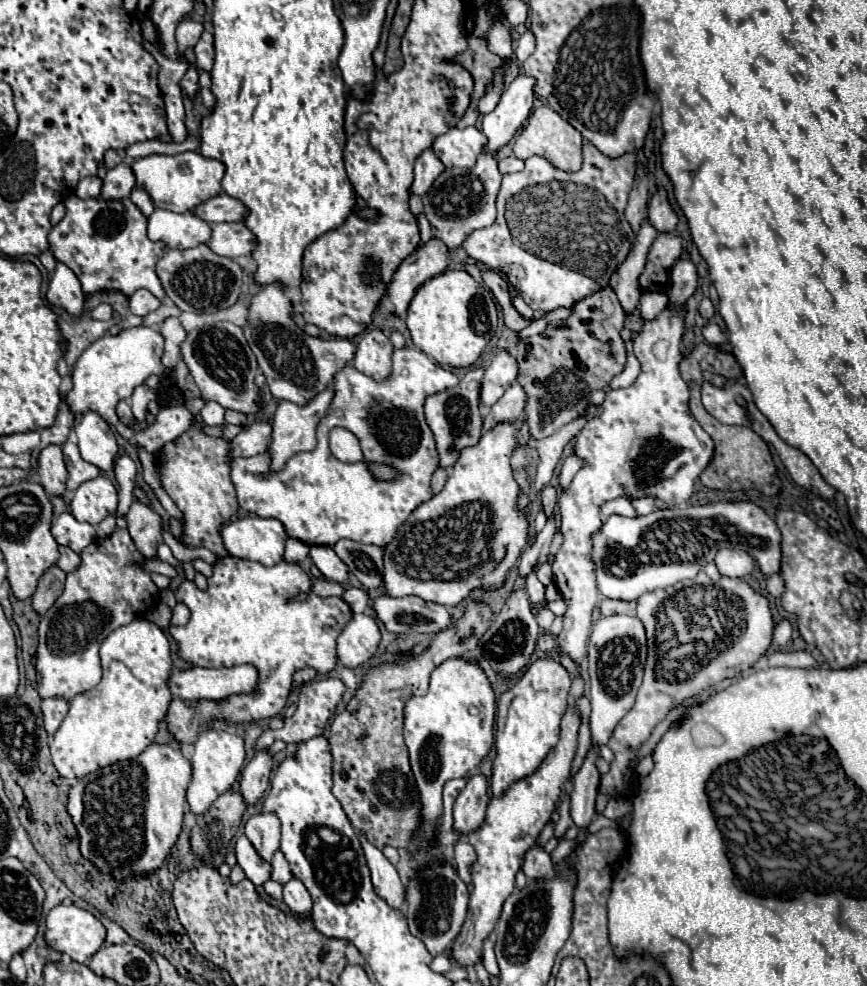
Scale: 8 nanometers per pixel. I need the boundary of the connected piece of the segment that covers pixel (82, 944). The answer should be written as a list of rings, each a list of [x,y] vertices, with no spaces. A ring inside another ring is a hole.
[[[59,904],[47,914],[45,940],[53,950],[69,954],[83,964],[105,942],[105,926],[89,910],[75,904]]]

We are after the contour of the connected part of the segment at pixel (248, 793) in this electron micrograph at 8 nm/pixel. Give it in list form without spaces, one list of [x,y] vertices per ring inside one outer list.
[[[269,748],[259,750],[253,754],[253,758],[247,762],[241,774],[241,794],[247,804],[253,804],[261,798],[265,788],[269,786],[269,776],[273,772],[273,756]]]

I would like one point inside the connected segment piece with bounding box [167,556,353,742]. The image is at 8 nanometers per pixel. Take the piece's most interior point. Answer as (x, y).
(261, 628)

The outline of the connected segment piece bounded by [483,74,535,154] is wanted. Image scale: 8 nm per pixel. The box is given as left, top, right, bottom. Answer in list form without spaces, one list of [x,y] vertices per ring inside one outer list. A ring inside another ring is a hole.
[[[519,74],[503,92],[499,104],[493,112],[483,118],[483,134],[487,136],[485,152],[497,152],[505,146],[517,130],[525,124],[535,102],[535,78],[529,74]]]

